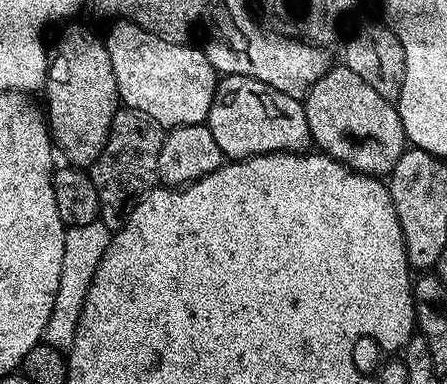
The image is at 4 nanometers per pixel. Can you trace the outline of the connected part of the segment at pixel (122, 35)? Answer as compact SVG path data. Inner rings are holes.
M115 20L104 40L112 59L121 104L147 113L163 127L200 125L214 105L216 74L201 48L168 43L131 21Z

